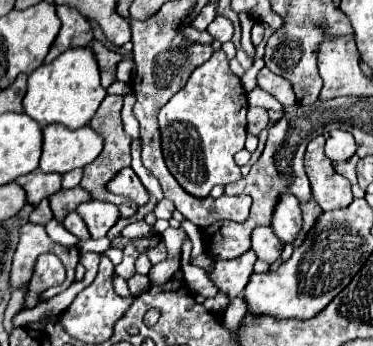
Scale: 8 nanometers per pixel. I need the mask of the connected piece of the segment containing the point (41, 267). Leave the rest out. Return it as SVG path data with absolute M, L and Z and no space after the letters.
M43 254L35 264L35 272L29 282L23 308L35 308L41 302L37 300L37 296L41 296L44 290L62 283L65 278L66 271L61 260L57 260L57 256L53 254Z

